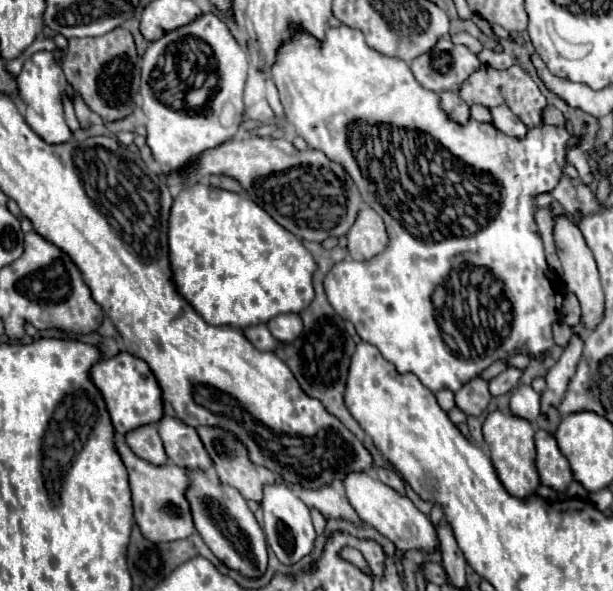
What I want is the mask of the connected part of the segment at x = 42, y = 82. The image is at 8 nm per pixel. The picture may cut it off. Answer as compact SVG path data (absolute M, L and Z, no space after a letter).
M36 52L24 62L22 72L18 74L18 90L22 102L26 102L28 106L24 112L26 122L40 138L44 138L44 142L62 144L72 138L72 132L64 122L64 110L60 102L60 96L66 90L66 78L60 64L54 62L54 56L50 52Z

